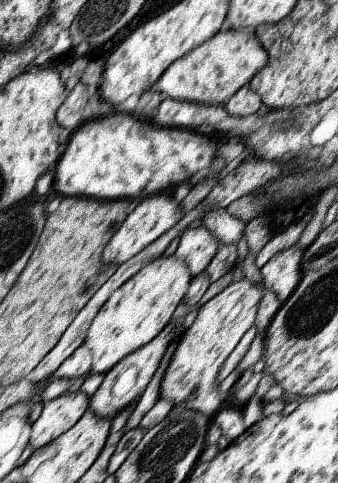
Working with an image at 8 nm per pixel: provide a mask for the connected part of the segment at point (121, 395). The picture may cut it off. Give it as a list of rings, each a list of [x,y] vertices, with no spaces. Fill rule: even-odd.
[[[173,320],[168,322],[166,327],[152,341],[129,353],[116,365],[113,365],[112,369],[105,373],[105,378],[98,390],[90,398],[90,409],[101,418],[112,419],[119,411],[131,406],[132,402],[138,403],[138,399],[140,399],[154,372],[158,369],[164,352],[174,338],[175,323]]]

